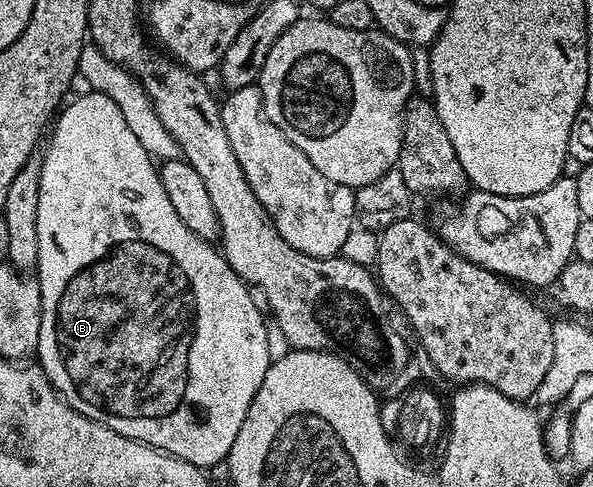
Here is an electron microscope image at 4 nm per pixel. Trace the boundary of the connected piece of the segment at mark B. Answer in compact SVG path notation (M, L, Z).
M93 90L87 91L87 93L87 96L76 97L70 105L67 103L65 107L57 113L56 119L52 124L52 130L54 126L54 137L51 138L50 145L47 146L46 152L43 151L41 153L40 196L36 202L36 235L40 237L40 254L38 255L38 262L36 265L36 279L39 284L40 298L42 299L42 317L40 318L36 360L42 369L42 373L50 380L50 385L54 387L55 392L57 392L66 403L71 404L71 406L80 414L84 414L88 418L92 418L96 422L100 422L104 426L116 430L116 434L124 434L124 438L132 438L141 444L159 448L161 452L167 452L176 458L184 458L184 462L192 462L198 468L209 470L213 468L215 464L223 463L226 457L230 455L232 442L236 442L236 434L240 434L240 426L244 422L244 414L248 414L248 406L252 406L252 398L256 398L256 390L260 390L260 382L264 382L264 374L271 366L267 349L267 321L265 319L262 320L262 312L258 309L259 301L256 299L255 293L251 291L245 280L239 278L238 275L230 269L228 262L221 251L219 251L211 241L200 238L196 234L192 234L192 230L188 230L188 226L184 226L184 222L180 222L180 218L176 214L176 209L172 206L172 201L169 200L168 193L164 191L164 186L160 182L155 161L144 150L144 146L140 146L140 142L136 142L136 134L132 134L131 128L128 127L127 120L124 119L124 114L120 114L116 102L112 102L112 98L108 98L104 94L100 94Z

